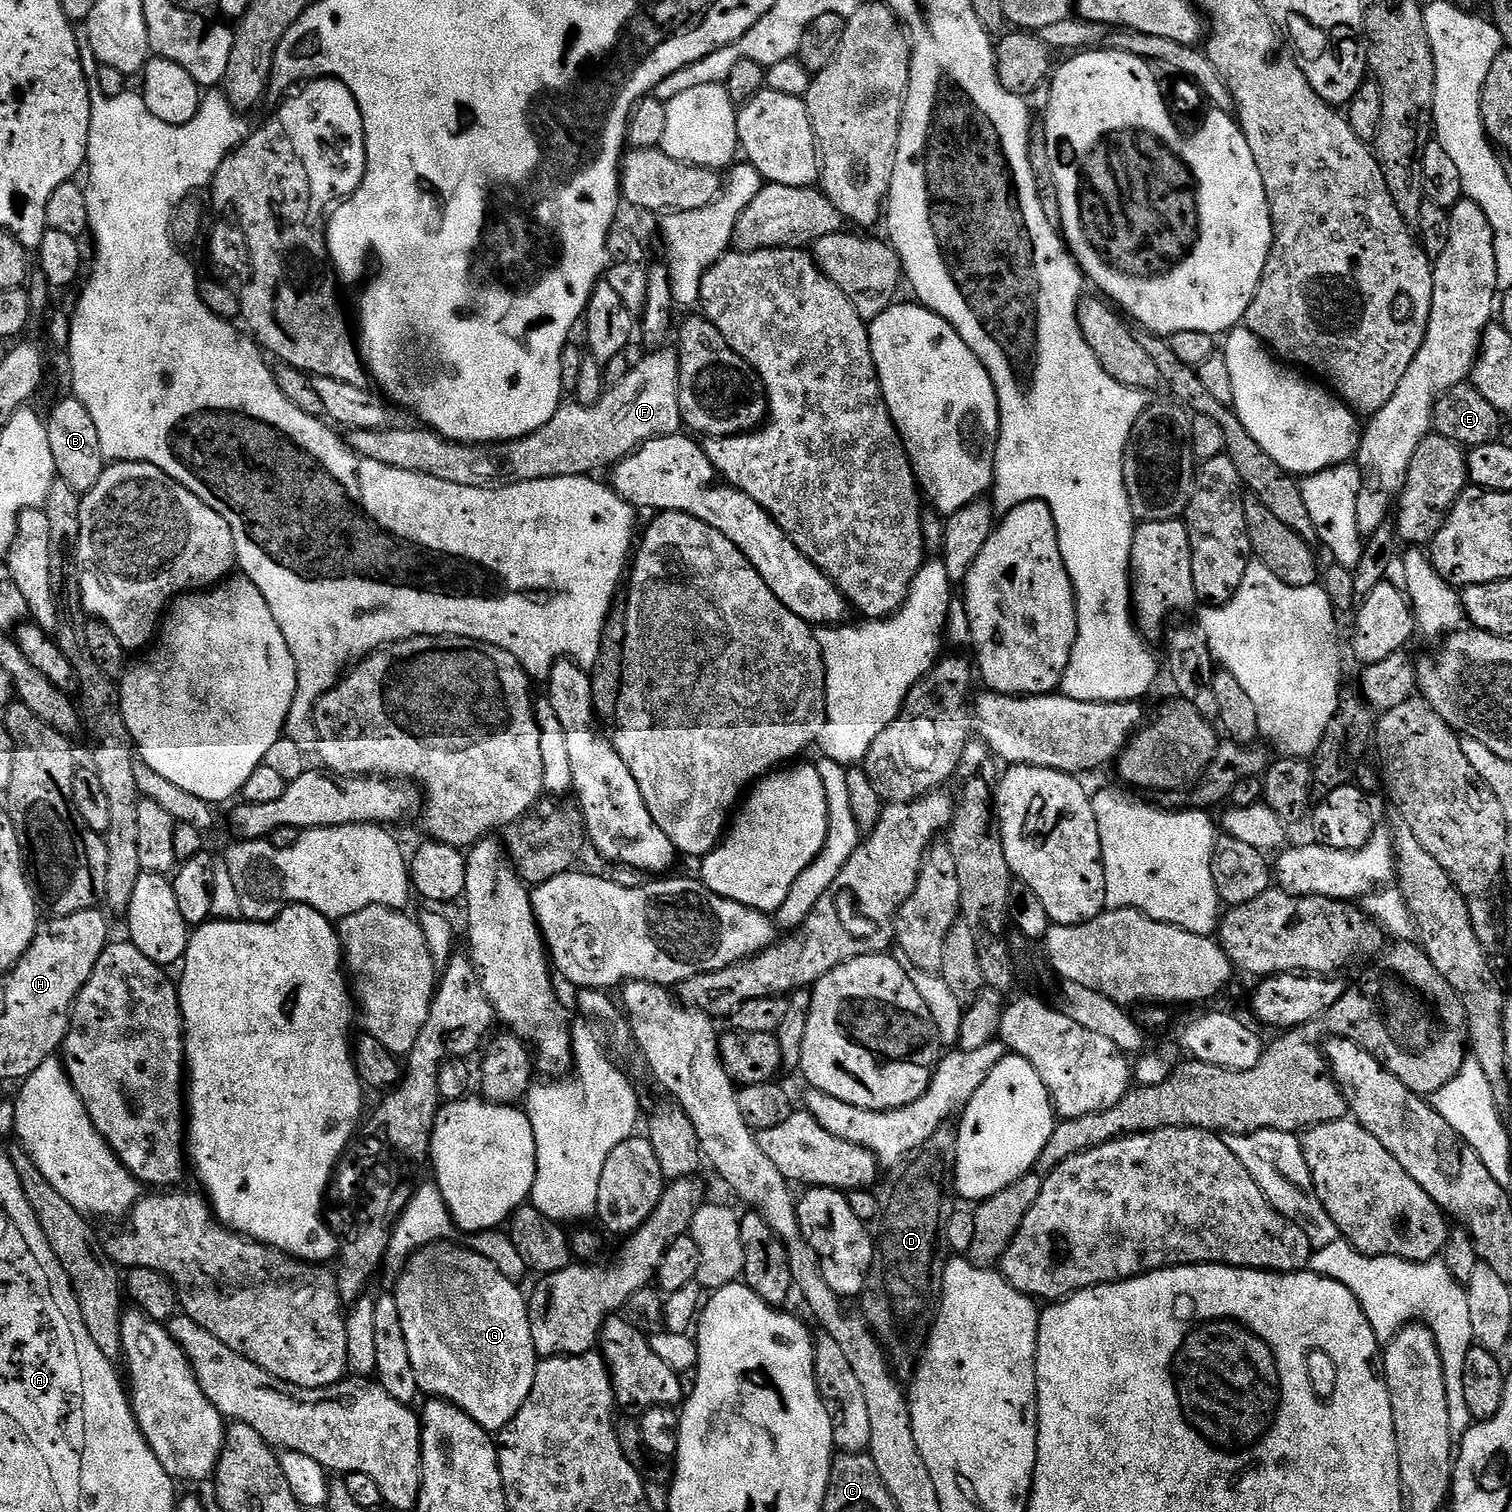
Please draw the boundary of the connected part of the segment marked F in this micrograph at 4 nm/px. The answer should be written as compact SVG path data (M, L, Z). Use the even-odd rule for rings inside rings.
M652 350L648 357L641 362L640 365L629 367L626 378L622 378L622 382L611 385L601 396L599 402L594 406L587 408L575 402L561 403L560 408L554 414L554 418L550 418L550 422L546 422L546 426L542 426L538 430L531 432L529 436L523 436L517 440L506 440L503 444L460 444L457 440L447 440L445 436L439 436L436 432L429 430L424 426L416 426L416 429L395 428L389 426L379 428L378 430L355 430L351 433L350 446L356 451L357 456L365 456L374 462L382 462L386 466L394 466L398 470L410 470L417 472L423 476L433 476L434 478L442 478L442 482L454 482L454 486L474 486L475 488L501 488L502 486L510 486L518 482L534 482L542 478L562 478L563 476L592 476L600 474L605 470L611 469L620 460L625 460L627 456L641 448L646 442L650 442L659 436L675 436L681 431L682 421L680 419L680 357L675 351L660 352L664 350Z

